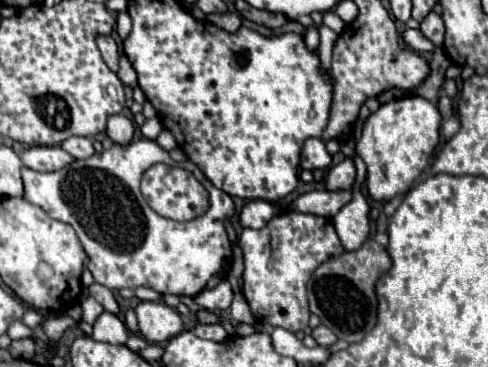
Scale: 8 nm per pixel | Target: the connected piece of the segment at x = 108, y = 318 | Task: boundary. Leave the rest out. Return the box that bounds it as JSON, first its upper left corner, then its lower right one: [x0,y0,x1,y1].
[93,314,129,344]

